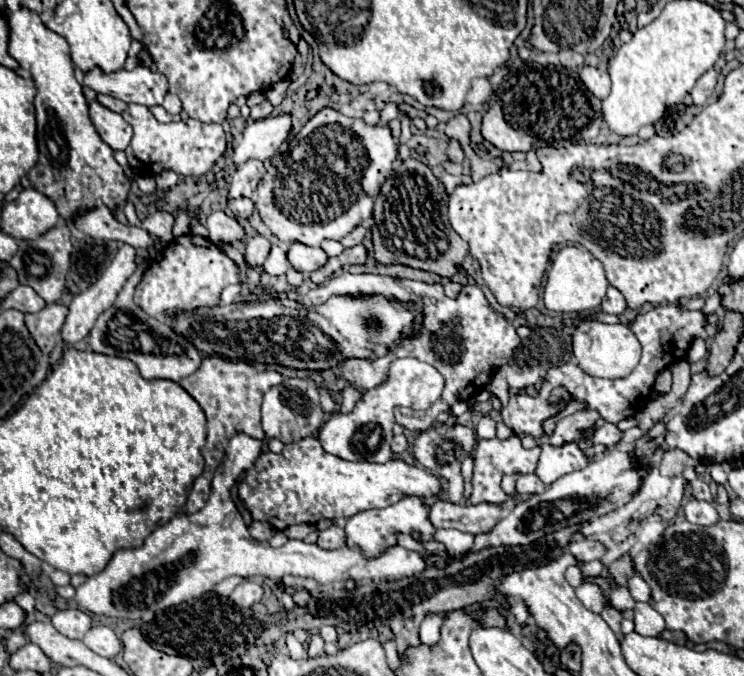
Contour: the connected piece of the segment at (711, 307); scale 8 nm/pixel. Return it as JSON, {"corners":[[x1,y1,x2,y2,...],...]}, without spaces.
{"corners":[[714,294,714,296,708,296,708,300,706,300,706,304,704,304,704,308,702,308,700,312,702,312,704,316,716,314,720,317,720,321,722,321,728,311,722,307,721,297]]}

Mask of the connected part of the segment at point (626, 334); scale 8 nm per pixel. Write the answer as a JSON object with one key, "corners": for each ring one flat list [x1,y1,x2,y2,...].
{"corners":[[598,320,584,322,582,326,576,328,572,336,572,346,580,368,586,374,598,376,598,378,624,378,640,362,640,342,636,340,634,332,624,324,610,326]]}

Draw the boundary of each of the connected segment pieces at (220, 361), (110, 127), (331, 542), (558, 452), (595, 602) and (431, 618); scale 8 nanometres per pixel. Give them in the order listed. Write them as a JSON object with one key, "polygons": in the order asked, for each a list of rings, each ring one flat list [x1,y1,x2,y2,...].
{"polygons":[[[218,354,212,356,204,356,200,368,182,378,178,384,200,404,200,408,206,414,206,444,202,448,202,456,206,460,206,468,204,474,194,482,190,494,188,494,188,502,186,502,186,510,188,514,198,512,200,508,204,508,208,494,210,494,210,478,212,474,206,472,214,472,224,456,224,450,228,446,228,440,232,438,232,434,236,434,238,430,246,432,248,436,256,438,256,440,264,440,264,430,260,426,260,404,262,404,262,392,270,390,272,386,280,384,284,380,284,376,276,370,260,370,248,362,242,360,228,360,222,358]],[[98,102,90,104,90,120,96,126,96,132,100,138,112,148,112,150,126,150,132,140,132,126,116,112,100,106]],[[330,526,328,530,322,530,318,532,318,542,316,542,320,548,324,550,336,550,336,548,342,548,344,546,344,530,338,528,338,526]],[[582,438,564,442,562,446,544,444,542,454,540,454,540,464,536,468,536,476,548,486,564,474,586,468,590,464,590,458,578,446,580,442,582,442]],[[583,584,576,589,579,600,596,614,601,614,604,609,602,590,596,584]],[[428,614,420,626,420,640,426,646,436,646,440,640,440,626,442,626,442,618,438,614]]]}

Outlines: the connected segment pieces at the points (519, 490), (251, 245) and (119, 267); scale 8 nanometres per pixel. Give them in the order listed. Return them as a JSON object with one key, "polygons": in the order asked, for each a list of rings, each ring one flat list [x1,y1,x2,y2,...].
{"polygons":[[[522,474,516,480,516,494,520,496,532,496,532,494,540,494,546,486,542,482,538,482,538,478,534,474]],[[254,234,254,236,250,236,248,242,246,242,244,258,246,258,246,262,248,262,250,266,254,266,254,268,256,268,256,266,262,266,264,260,268,258,268,254,270,254,270,248,272,248,270,240,266,240,266,238,260,236,260,234]],[[124,244,124,246,118,250,118,254,116,254,116,258,112,260,112,264,106,268,106,272,98,278,98,282,92,284,88,290,84,290,84,292,80,292,80,294,74,296,74,300,72,300,72,304,70,304,70,314,66,316,66,322,64,322,62,330,60,330,60,336,62,336,62,340,64,340,66,344,76,344,76,342,84,340,84,338,88,336,90,328,94,326,96,318,98,318,104,310,108,310,108,308,114,304,116,294,120,292,120,288,124,286,124,282,128,280,128,276,132,276,132,272,136,270,136,262,134,262,134,260,136,260,136,250,134,250,130,244]]]}

